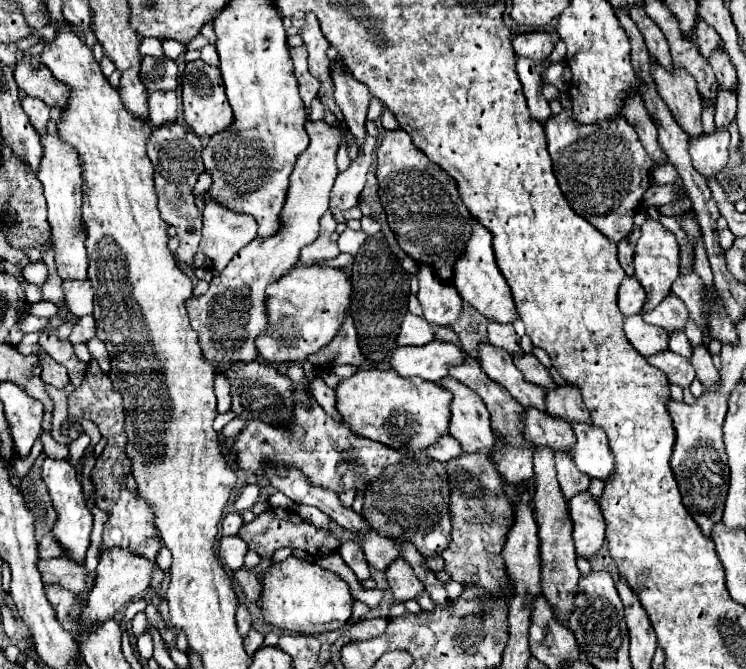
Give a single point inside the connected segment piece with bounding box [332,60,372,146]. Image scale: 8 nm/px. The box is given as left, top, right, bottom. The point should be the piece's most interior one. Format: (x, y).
(353, 97)

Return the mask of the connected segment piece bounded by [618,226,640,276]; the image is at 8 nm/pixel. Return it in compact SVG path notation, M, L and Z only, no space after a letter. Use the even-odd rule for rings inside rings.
M634 226L632 232L622 242L618 242L618 260L620 260L620 264L628 276L634 274L632 264L634 264L634 248L636 248L638 238L640 238L640 228Z

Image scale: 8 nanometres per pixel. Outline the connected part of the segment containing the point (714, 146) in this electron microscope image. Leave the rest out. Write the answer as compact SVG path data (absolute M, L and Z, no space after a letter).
M714 130L712 134L700 134L690 140L692 164L702 176L716 176L728 162L728 142L730 134L726 130Z

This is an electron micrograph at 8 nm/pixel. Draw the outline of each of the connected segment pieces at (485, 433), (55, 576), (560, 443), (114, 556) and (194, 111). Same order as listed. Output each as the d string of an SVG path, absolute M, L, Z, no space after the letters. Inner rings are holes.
M450 376L442 378L438 384L454 396L450 404L452 416L448 434L460 442L464 452L480 452L492 448L496 438L490 430L490 414L484 408L480 396Z
M52 558L52 560L38 560L38 570L42 574L44 584L58 584L74 594L90 590L94 578L88 576L86 568L80 564L72 564L72 560Z
M524 408L522 424L524 424L524 438L532 444L546 444L554 450L568 452L576 440L566 420L550 416L548 412L536 408Z
M110 548L104 550L100 556L100 564L98 564L98 574L96 574L96 584L88 594L88 604L84 606L78 624L82 630L104 624L108 620L114 618L114 614L126 606L132 598L136 598L138 594L146 592L150 588L150 578L152 578L152 568L155 568L155 561L146 560L146 558L136 558L129 550L122 548ZM124 560L124 562L122 562ZM134 560L134 562L132 562ZM88 606L94 608L88 608Z
M194 60L188 62L182 74L182 100L184 100L184 116L186 124L196 132L200 138L210 138L212 134L228 128L234 120L232 108L228 104L226 92L224 92L224 82L220 76L220 68L206 64L204 60Z

